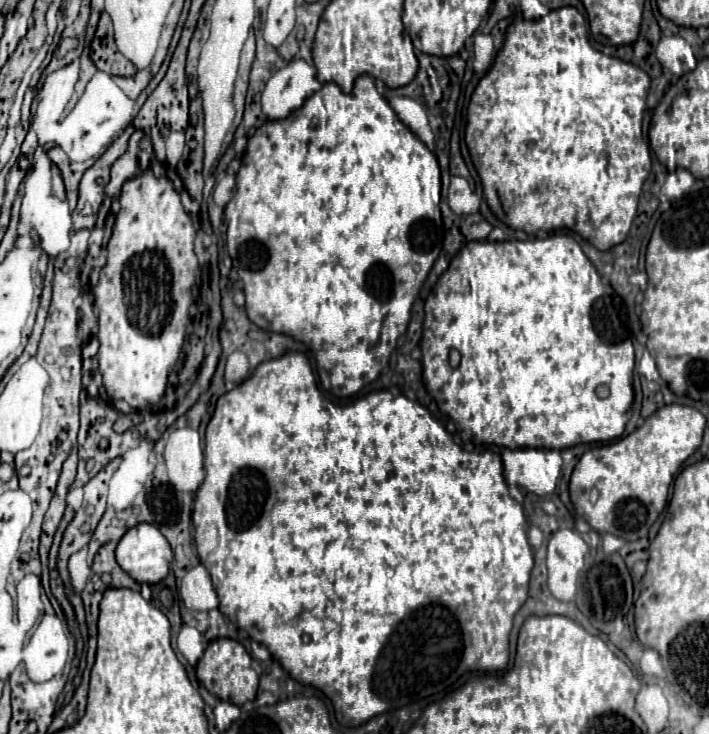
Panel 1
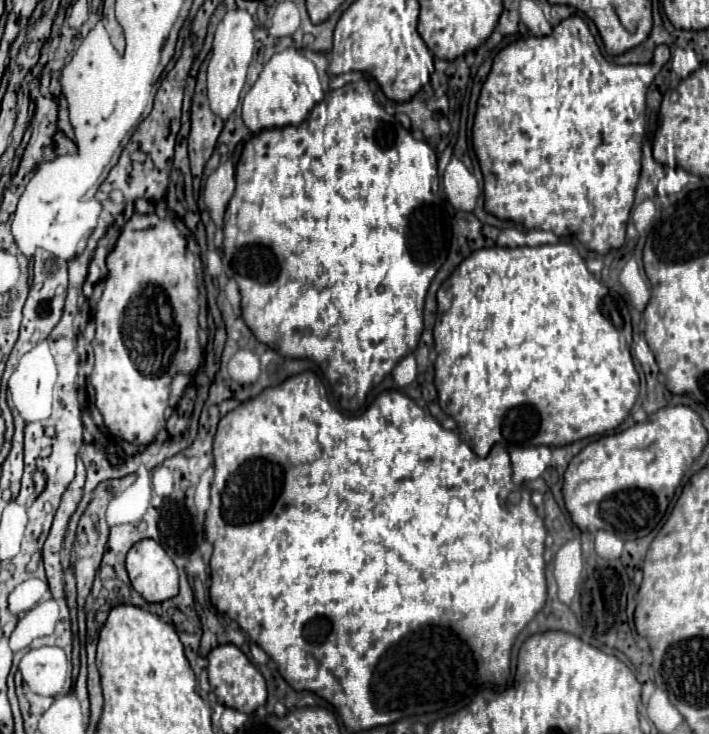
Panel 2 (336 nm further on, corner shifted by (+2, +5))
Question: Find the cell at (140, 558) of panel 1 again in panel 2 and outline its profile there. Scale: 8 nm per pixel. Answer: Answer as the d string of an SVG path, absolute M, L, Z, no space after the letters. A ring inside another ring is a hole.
M142 539L126 555L132 587L148 601L160 603L178 595L178 569L154 539Z

